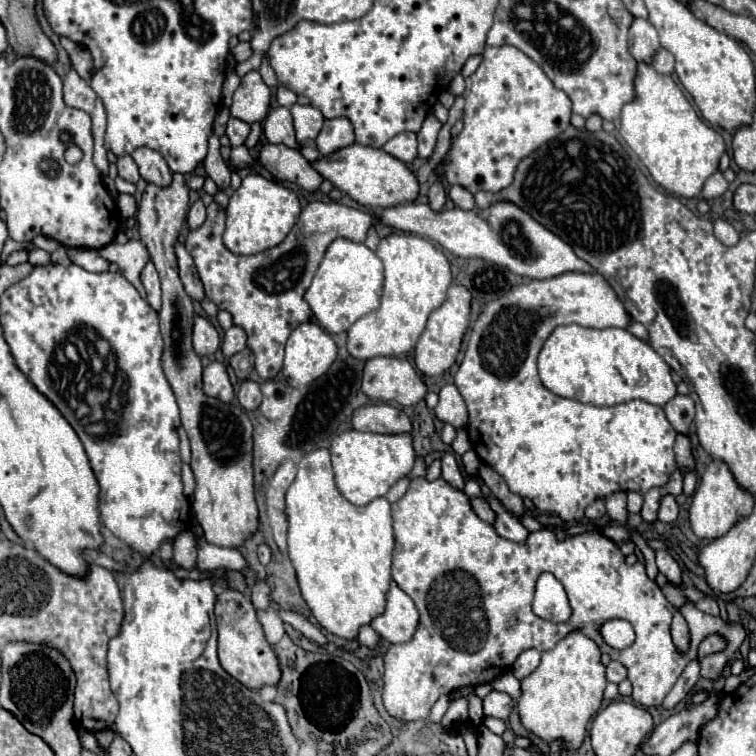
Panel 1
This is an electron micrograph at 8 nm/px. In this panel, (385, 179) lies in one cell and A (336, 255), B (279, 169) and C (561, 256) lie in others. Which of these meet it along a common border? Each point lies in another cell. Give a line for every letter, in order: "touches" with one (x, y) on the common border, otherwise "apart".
A: apart
B: touches (316, 170)
C: touches (397, 204)

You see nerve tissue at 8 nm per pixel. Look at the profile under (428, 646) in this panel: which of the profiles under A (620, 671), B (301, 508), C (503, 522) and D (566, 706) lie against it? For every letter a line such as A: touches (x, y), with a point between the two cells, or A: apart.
A: touches (622, 665)
B: touches (393, 538)
C: touches (509, 539)
D: touches (583, 632)

